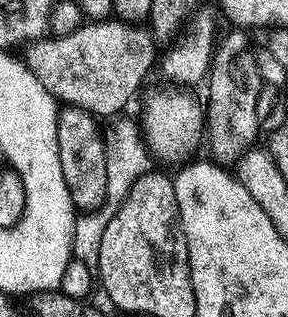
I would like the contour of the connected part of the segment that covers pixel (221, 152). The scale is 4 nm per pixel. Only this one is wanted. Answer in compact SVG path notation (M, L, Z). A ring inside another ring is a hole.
M231 30L223 41L216 43L206 77L205 144L211 147L210 159L224 166L235 166L247 152L256 147L255 139L261 135L261 122L257 118L257 100L264 80L257 70L253 43L246 31Z

